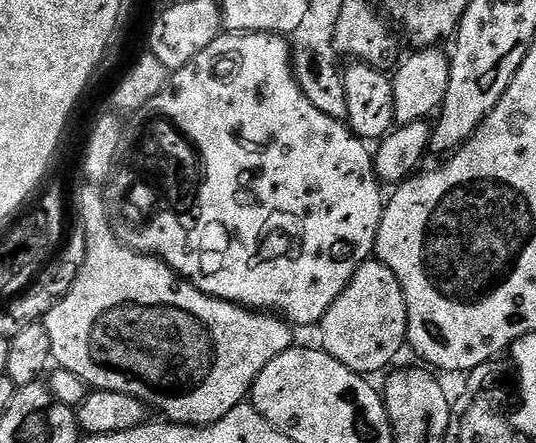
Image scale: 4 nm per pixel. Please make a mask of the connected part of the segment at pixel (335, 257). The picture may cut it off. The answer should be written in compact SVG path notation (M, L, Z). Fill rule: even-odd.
M232 32L222 33L221 37L216 38L211 45L207 48L203 48L203 52L199 52L199 56L195 56L195 60L191 64L187 64L182 70L172 71L171 77L168 81L168 86L162 91L161 94L155 96L145 104L139 111L140 118L147 118L147 116L159 116L161 120L165 120L163 124L167 124L167 120L175 120L181 125L181 134L183 136L189 136L191 142L199 142L203 154L205 154L205 164L207 166L207 176L209 176L209 183L205 186L205 198L203 200L203 212L200 213L198 218L192 219L188 223L189 234L185 230L181 230L177 234L177 238L181 242L185 242L182 246L172 246L173 238L169 234L161 235L157 230L145 230L141 234L141 243L139 243L140 249L145 252L156 252L182 278L186 278L193 286L198 286L204 294L210 294L216 298L222 298L228 302L235 302L239 306L248 306L251 310L259 310L262 312L272 312L285 319L286 322L292 324L294 327L300 328L300 326L313 326L316 327L323 320L323 316L327 312L327 308L331 308L331 304L335 304L335 300L339 300L339 296L343 292L343 288L347 288L347 284L355 276L355 272L360 268L364 262L370 261L371 255L374 253L377 244L377 233L379 232L379 224L381 223L381 217L385 211L386 199L381 198L381 189L383 189L383 183L380 178L377 177L377 170L373 167L373 154L371 153L364 141L358 138L348 125L343 122L335 121L331 116L327 116L323 112L319 112L319 108L315 108L315 104L311 104L311 100L307 100L307 96L299 88L297 83L297 75L295 73L295 58L291 53L289 54L289 42L288 37L280 34L235 34Z

